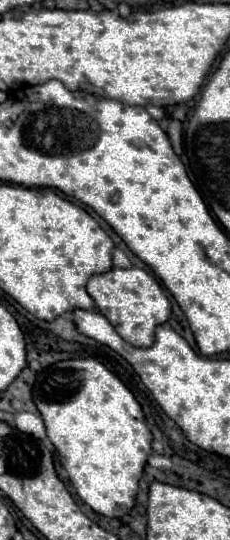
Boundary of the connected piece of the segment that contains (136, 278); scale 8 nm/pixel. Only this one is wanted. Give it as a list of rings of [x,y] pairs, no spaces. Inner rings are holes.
[[[110,269],[106,273],[94,275],[86,287],[88,295],[94,299],[100,313],[112,323],[122,339],[134,347],[150,347],[154,343],[154,329],[160,323],[166,323],[172,313],[170,299],[162,291],[160,283],[144,269]]]

